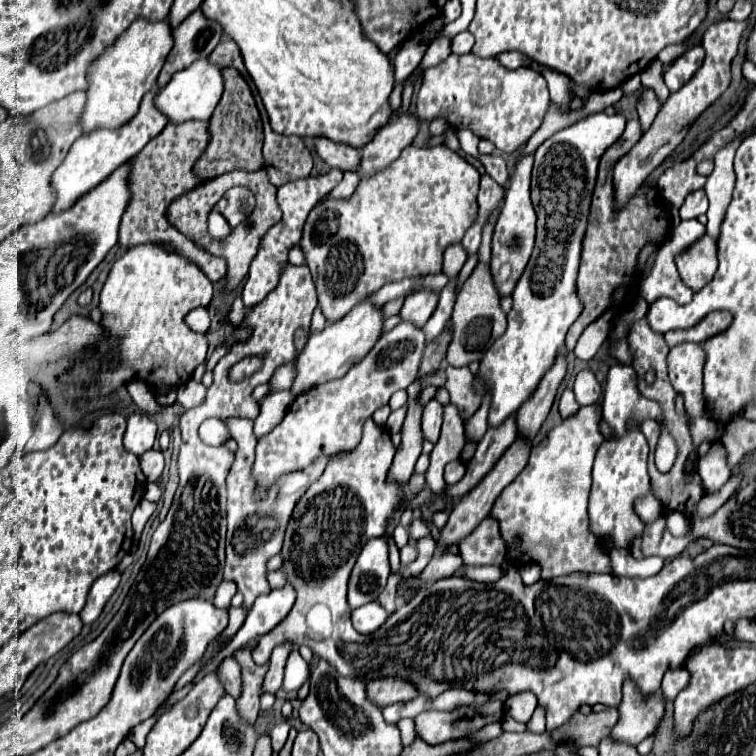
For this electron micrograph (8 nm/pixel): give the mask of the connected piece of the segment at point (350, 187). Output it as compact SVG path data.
M344 172L342 181L329 193L327 198L349 198L354 193L359 181L360 177L357 172Z

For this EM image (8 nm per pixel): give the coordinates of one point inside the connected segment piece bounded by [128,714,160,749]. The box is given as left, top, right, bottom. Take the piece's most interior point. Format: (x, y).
(138, 734)

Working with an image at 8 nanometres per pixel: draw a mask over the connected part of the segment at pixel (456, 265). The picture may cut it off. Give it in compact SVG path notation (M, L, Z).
M451 244L443 254L443 272L449 278L457 278L465 260L467 260L467 252L463 250L463 246L461 244Z

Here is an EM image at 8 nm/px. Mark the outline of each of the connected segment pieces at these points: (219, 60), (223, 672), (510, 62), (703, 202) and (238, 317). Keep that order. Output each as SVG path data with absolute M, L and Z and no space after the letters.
M223 40L215 50L213 54L209 56L209 60L213 64L219 64L219 66L235 66L243 76L247 74L245 66L243 66L243 58L241 58L241 52L239 52L239 46L233 42L233 40Z
M225 658L221 664L219 664L219 668L217 668L217 672L219 672L219 678L223 680L223 686L227 688L227 694L231 694L235 700L241 696L241 686L243 686L243 682L241 682L241 668L239 668L239 664L235 662L235 658Z
M505 52L503 56L499 56L499 62L501 62L505 68L511 68L511 70L529 64L529 60L527 60L527 56L525 56L523 52Z
M695 190L687 196L687 200L683 202L683 206L679 208L679 216L681 220L693 220L699 218L701 214L707 212L707 196L703 190Z
M241 296L235 298L235 302L233 302L227 318L229 318L229 324L231 324L231 326L239 326L239 324L245 320L245 306L243 306L243 302L241 302Z

